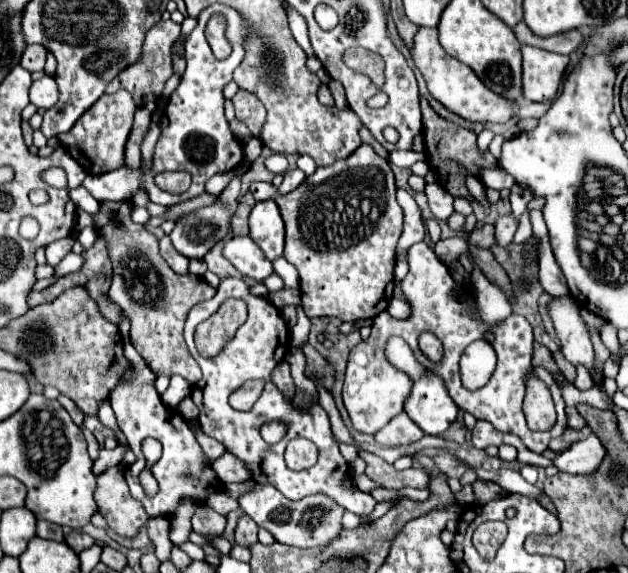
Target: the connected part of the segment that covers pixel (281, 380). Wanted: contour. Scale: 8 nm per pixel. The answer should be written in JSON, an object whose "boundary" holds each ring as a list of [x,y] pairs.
{"boundary":[[[280,361],[278,367],[272,371],[272,383],[284,391],[284,397],[286,399],[292,399],[294,397],[294,381],[290,377],[290,365],[286,361]]]}

